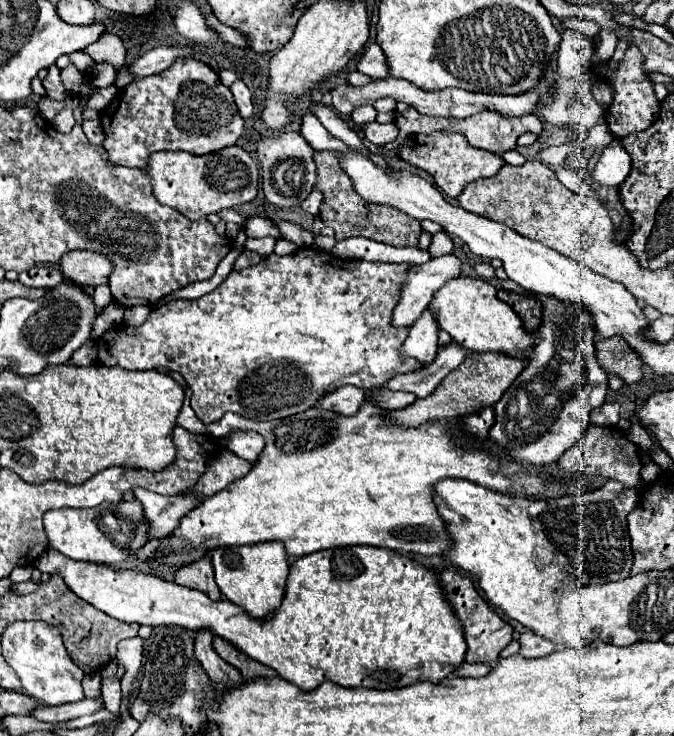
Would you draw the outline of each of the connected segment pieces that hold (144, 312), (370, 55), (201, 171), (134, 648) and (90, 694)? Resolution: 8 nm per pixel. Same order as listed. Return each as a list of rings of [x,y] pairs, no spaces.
[[[139,305],[126,308],[124,313],[124,322],[127,325],[139,327],[148,318],[151,313],[151,306]]]
[[[371,44],[365,54],[361,56],[357,70],[363,72],[365,76],[369,76],[371,80],[383,80],[389,76],[389,66],[387,66],[387,58],[383,54],[383,50],[377,44]]]
[[[229,146],[205,156],[193,156],[185,152],[159,152],[149,158],[145,174],[151,178],[155,198],[191,220],[197,220],[199,214],[215,214],[219,210],[235,208],[253,200],[257,196],[259,184],[257,164],[239,146]]]
[[[139,636],[121,640],[117,644],[117,662],[125,666],[125,676],[121,678],[121,686],[123,686],[121,710],[125,710],[125,712],[129,708],[129,702],[127,700],[131,696],[131,692],[133,692],[133,680],[135,680],[135,676],[139,672],[141,656],[143,656],[143,640]]]
[[[89,674],[83,678],[83,688],[85,688],[85,698],[97,698],[101,696],[101,676],[99,674]]]

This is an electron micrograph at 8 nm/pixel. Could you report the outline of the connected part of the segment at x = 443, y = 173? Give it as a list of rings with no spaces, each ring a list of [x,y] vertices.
[[[437,132],[431,136],[425,136],[425,134],[411,136],[409,140],[405,140],[405,146],[399,154],[411,166],[417,166],[417,168],[429,172],[433,176],[437,188],[441,192],[445,192],[445,196],[449,196],[449,198],[457,198],[469,182],[497,174],[505,164],[505,160],[499,154],[491,154],[487,150],[473,148],[465,140],[465,136],[457,134],[457,132],[447,132],[447,134]]]

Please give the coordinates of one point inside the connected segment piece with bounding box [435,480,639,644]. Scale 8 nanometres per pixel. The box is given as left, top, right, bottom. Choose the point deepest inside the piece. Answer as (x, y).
(517, 548)

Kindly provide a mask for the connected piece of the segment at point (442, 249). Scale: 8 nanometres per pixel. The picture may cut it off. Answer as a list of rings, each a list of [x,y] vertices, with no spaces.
[[[437,232],[437,234],[433,236],[431,246],[427,248],[427,252],[431,254],[431,258],[451,254],[451,252],[453,252],[453,240],[451,240],[449,234],[445,234],[445,232]]]

